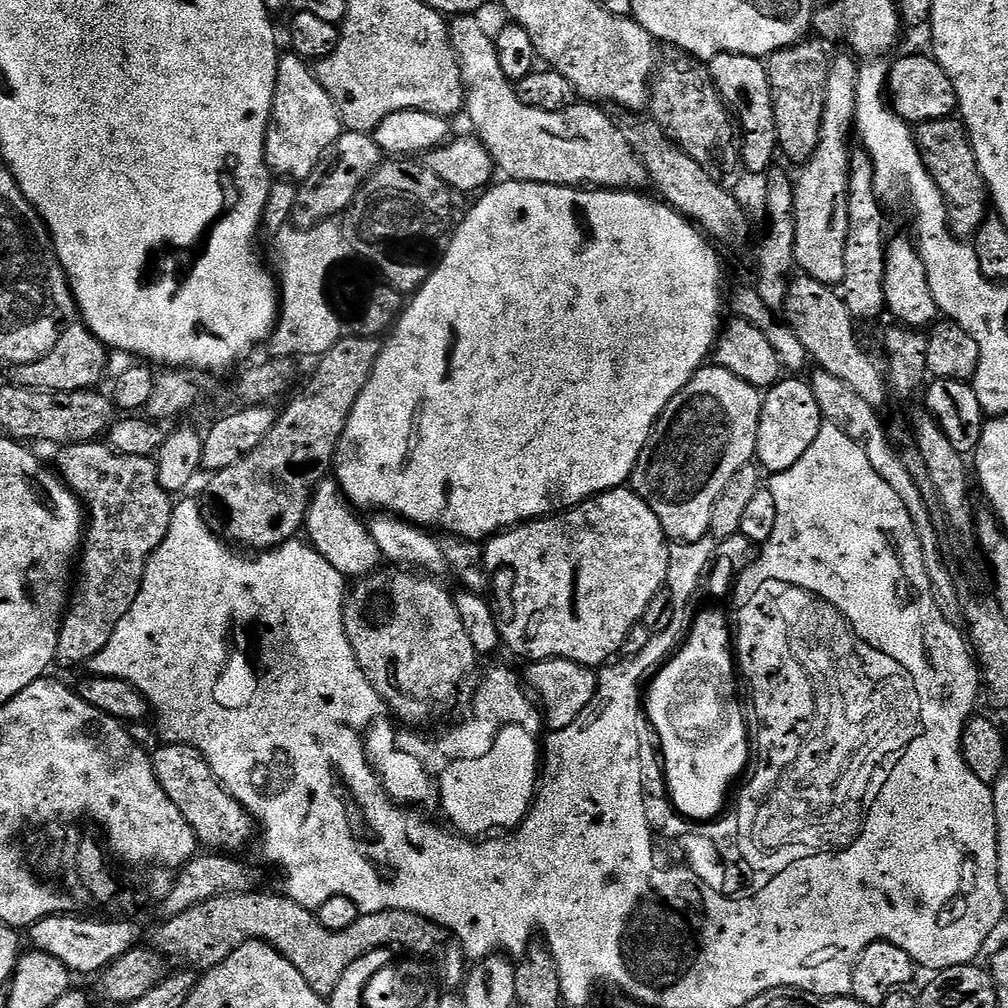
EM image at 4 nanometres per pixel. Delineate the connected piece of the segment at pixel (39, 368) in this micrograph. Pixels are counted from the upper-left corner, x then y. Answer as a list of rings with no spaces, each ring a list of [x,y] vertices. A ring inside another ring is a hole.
[[[82,322],[69,324],[54,348],[33,363],[17,365],[13,380],[21,388],[54,393],[89,391],[107,373],[108,350]]]

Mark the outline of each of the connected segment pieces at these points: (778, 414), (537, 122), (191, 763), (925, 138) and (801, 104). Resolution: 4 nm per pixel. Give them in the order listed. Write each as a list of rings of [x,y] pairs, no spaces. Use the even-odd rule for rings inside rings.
[[[781,379],[771,385],[764,396],[764,405],[758,426],[758,442],[755,459],[765,473],[775,474],[790,470],[810,446],[814,446],[814,438],[818,438],[818,430],[825,424],[820,414],[818,398],[814,398],[814,390],[807,379]]]
[[[475,15],[462,16],[453,19],[450,24],[450,39],[452,47],[456,49],[460,57],[460,73],[464,79],[466,88],[466,116],[472,119],[472,124],[476,127],[475,135],[479,141],[485,145],[488,149],[489,154],[492,156],[492,160],[495,167],[505,177],[514,180],[525,180],[526,182],[538,182],[539,184],[557,184],[563,188],[582,188],[588,190],[595,190],[598,188],[611,188],[613,190],[644,190],[649,187],[650,177],[648,175],[648,168],[644,165],[644,161],[641,160],[639,154],[632,149],[632,144],[624,136],[624,128],[621,125],[616,125],[606,113],[603,112],[603,107],[597,106],[592,102],[577,102],[572,105],[571,108],[564,108],[561,112],[547,112],[546,110],[534,110],[530,106],[526,106],[518,98],[513,81],[506,78],[506,74],[502,74],[502,70],[498,66],[498,54],[496,53],[496,42],[495,39],[483,28],[482,25],[476,21]]]
[[[164,744],[151,753],[152,769],[166,794],[178,806],[182,818],[194,830],[197,841],[208,850],[236,854],[252,840],[254,821],[229,792],[216,781],[216,775],[195,748],[185,744]]]
[[[949,118],[917,124],[914,133],[922,162],[929,171],[930,177],[937,183],[938,190],[944,195],[944,205],[948,207],[949,228],[955,236],[975,237],[982,222],[990,214],[990,197],[988,184],[978,170],[976,155],[968,137],[968,129],[959,119]]]
[[[813,38],[805,39],[793,48],[783,48],[767,57],[768,77],[774,98],[774,118],[778,122],[779,151],[784,152],[796,163],[803,166],[818,150],[822,116],[826,106],[826,78],[830,55]]]

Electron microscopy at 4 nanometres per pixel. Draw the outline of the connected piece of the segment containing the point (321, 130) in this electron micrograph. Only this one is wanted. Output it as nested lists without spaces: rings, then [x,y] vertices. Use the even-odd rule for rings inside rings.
[[[295,54],[281,55],[278,62],[276,93],[272,103],[272,118],[268,126],[268,137],[264,147],[269,169],[285,181],[304,182],[323,163],[325,157],[331,152],[345,131],[336,103],[332,101],[330,94],[326,94],[326,90],[318,82],[316,73],[310,67],[309,61],[305,60],[303,56]]]

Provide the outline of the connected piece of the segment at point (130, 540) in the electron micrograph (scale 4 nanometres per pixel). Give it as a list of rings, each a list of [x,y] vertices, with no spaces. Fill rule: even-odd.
[[[93,442],[90,444],[66,444],[59,449],[60,452],[56,456],[55,471],[58,473],[64,485],[76,495],[86,513],[86,531],[82,541],[82,551],[78,556],[78,571],[74,576],[74,587],[70,592],[70,599],[66,605],[63,620],[60,621],[60,637],[58,638],[58,646],[56,647],[56,660],[64,664],[84,664],[87,665],[93,658],[101,652],[102,649],[110,642],[110,638],[114,634],[114,630],[118,626],[118,622],[122,622],[122,618],[130,610],[130,606],[134,606],[134,602],[138,598],[138,590],[142,586],[142,578],[144,571],[148,565],[148,560],[152,556],[153,550],[166,538],[168,527],[172,521],[172,509],[174,500],[170,493],[160,485],[158,478],[158,470],[156,469],[156,461],[151,456],[135,456],[134,454],[122,454],[116,452],[113,448],[108,447],[104,442]]]

